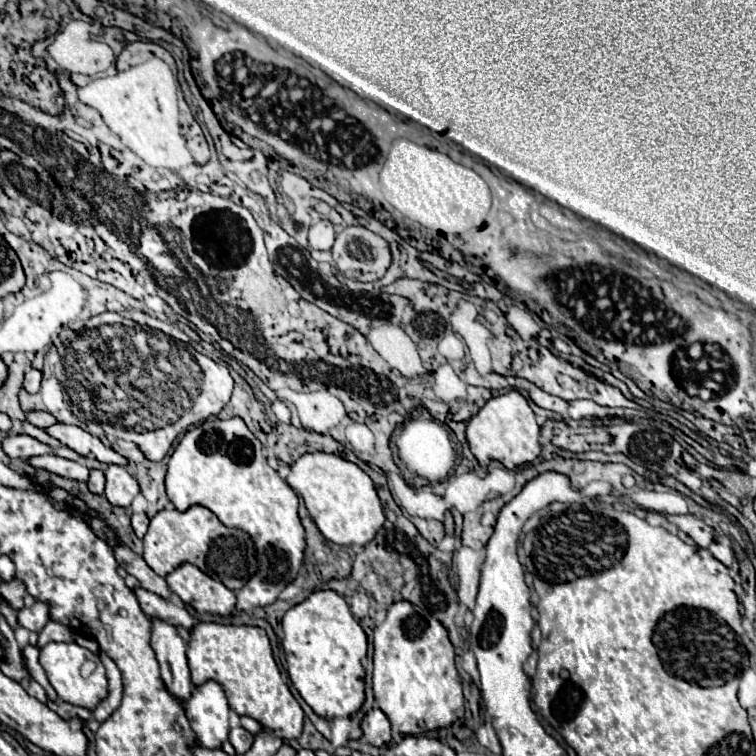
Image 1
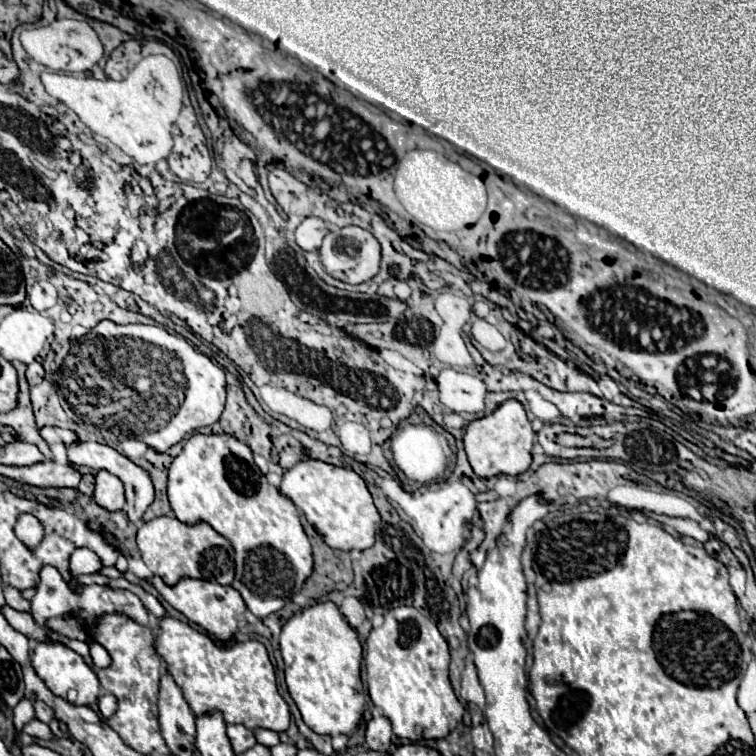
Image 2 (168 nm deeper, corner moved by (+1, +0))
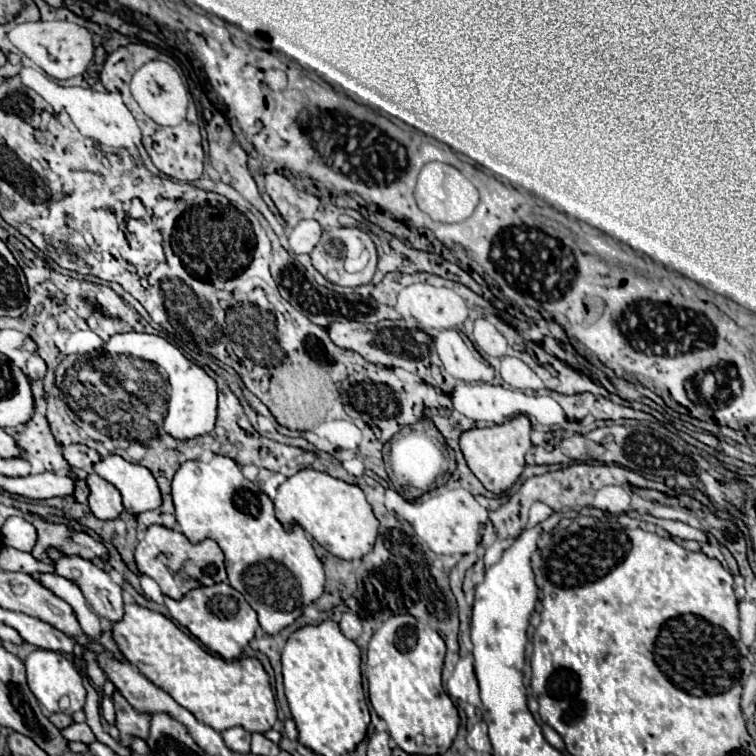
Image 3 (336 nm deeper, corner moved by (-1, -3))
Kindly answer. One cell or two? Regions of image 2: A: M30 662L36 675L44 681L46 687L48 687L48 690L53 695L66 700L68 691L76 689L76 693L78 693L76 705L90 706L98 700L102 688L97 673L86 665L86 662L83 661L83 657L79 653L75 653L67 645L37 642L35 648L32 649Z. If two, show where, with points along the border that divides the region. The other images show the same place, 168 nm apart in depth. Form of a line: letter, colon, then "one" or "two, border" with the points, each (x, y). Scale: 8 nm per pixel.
A: one

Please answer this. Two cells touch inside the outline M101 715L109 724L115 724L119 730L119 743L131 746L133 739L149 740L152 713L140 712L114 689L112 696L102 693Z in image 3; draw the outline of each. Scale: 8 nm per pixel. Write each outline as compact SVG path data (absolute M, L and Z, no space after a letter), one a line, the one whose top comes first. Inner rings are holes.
M114 689L111 697L115 709L115 725L119 730L119 743L130 747L135 738L149 740L152 713L136 710L121 696L118 689Z
M102 693L101 695L101 715L109 724L115 724L115 709L112 697L108 694Z

